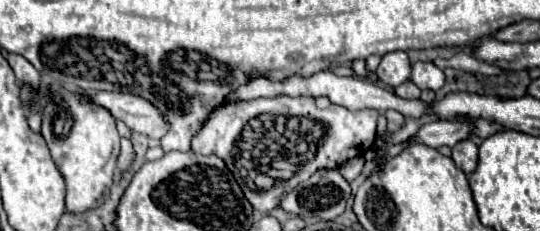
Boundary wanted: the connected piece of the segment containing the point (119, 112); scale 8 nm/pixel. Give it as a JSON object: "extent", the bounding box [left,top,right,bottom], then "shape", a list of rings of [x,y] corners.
{"extent":[95,93,169,139],"shape":[[[109,93],[95,95],[95,103],[107,107],[117,121],[123,121],[129,129],[143,133],[151,139],[161,139],[169,131],[169,123],[163,113],[147,99],[133,93]]]}

